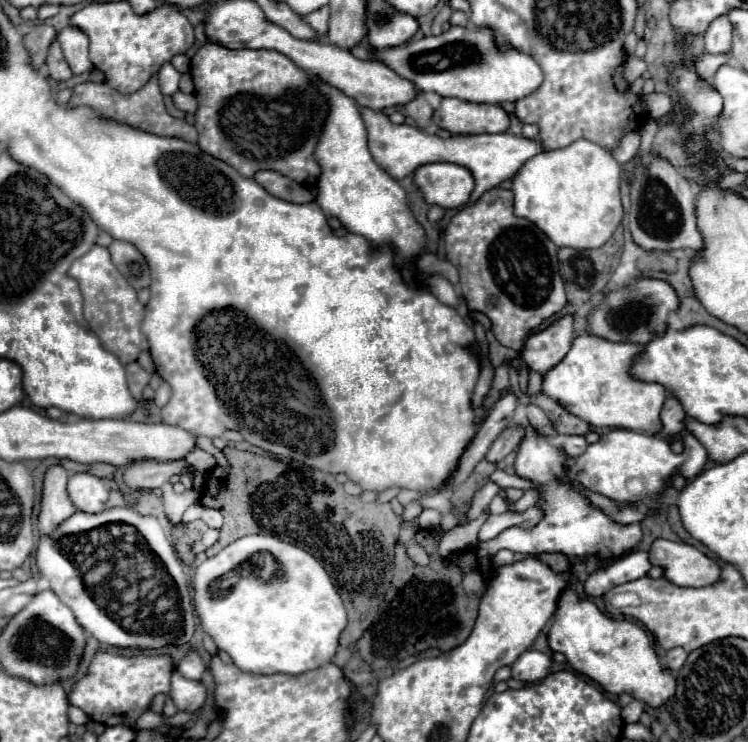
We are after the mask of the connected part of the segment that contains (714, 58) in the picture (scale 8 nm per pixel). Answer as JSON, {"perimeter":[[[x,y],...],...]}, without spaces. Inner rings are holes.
{"perimeter":[[[705,53],[697,59],[695,71],[701,73],[701,79],[707,83],[707,81],[711,81],[711,77],[719,69],[719,65],[725,65],[727,61],[729,61],[729,55],[709,55],[709,53]]]}

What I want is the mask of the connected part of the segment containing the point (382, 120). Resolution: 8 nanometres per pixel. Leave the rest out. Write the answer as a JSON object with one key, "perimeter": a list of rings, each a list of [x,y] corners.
{"perimeter":[[[361,109],[361,117],[365,121],[367,133],[369,133],[369,151],[375,159],[375,163],[387,171],[393,179],[403,179],[411,175],[419,165],[425,163],[437,163],[447,161],[461,165],[471,171],[475,179],[475,189],[471,193],[471,203],[477,201],[485,191],[497,187],[501,181],[511,179],[527,159],[531,159],[535,153],[543,151],[541,143],[535,139],[525,139],[521,135],[509,135],[509,133],[497,133],[497,135],[451,135],[447,139],[439,135],[429,135],[417,127],[411,125],[395,125],[389,121],[389,117],[381,111],[373,109]]]}

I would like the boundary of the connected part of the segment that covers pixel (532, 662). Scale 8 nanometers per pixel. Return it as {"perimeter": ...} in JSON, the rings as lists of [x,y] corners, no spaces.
{"perimeter":[[[525,651],[515,663],[513,663],[513,679],[517,681],[537,681],[543,679],[549,673],[551,657],[541,651]]]}

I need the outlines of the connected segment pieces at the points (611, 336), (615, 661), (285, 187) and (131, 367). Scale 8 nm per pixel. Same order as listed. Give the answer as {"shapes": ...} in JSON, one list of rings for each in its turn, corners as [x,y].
{"shapes":[[[[637,279],[625,289],[611,291],[605,295],[603,303],[589,315],[587,331],[609,341],[629,341],[645,345],[655,333],[667,327],[667,315],[679,307],[673,287],[659,279]]],[[[573,587],[561,591],[551,629],[547,631],[547,643],[551,651],[563,653],[575,671],[585,673],[611,695],[629,691],[653,707],[663,705],[663,701],[675,695],[675,679],[657,659],[645,629],[631,621],[605,615],[593,601],[579,597]]],[[[259,171],[255,173],[253,177],[263,189],[267,189],[271,195],[279,197],[279,199],[285,199],[285,201],[295,201],[293,193],[291,193],[291,181],[287,177],[283,177],[281,173],[277,171]]],[[[135,361],[135,363],[127,365],[127,375],[129,375],[129,387],[131,387],[133,395],[137,399],[141,399],[141,391],[149,383],[149,373]]]]}

